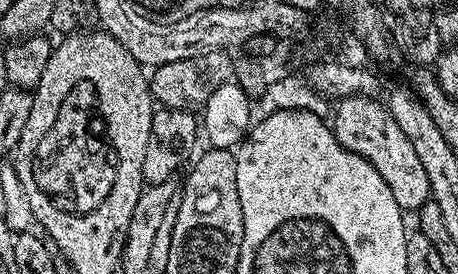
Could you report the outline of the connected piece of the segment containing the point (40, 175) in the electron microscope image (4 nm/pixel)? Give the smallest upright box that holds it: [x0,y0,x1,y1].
[36,90,117,213]

